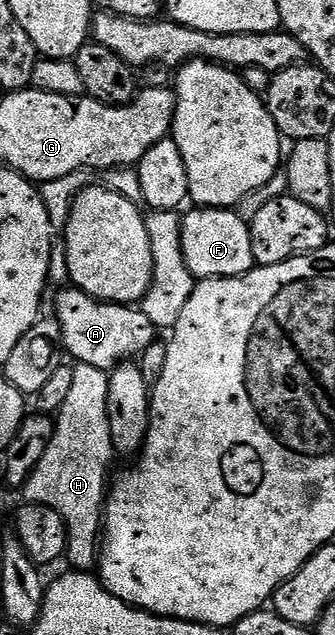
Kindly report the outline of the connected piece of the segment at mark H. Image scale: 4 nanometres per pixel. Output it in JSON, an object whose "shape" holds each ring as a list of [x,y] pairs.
{"shape":[[[76,364],[73,368],[73,388],[54,418],[55,434],[41,455],[41,463],[29,475],[21,490],[32,505],[48,505],[57,511],[66,525],[66,561],[77,569],[91,570],[98,560],[102,516],[109,476],[107,468],[113,458],[107,396],[108,374],[97,367]]]}

